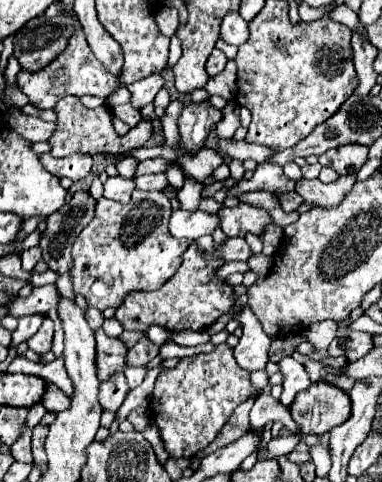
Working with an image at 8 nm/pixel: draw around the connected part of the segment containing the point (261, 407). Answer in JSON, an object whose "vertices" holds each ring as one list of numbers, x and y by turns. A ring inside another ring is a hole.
{"vertices":[[260,394,250,410,250,426,252,430,264,428,268,422,282,422,290,432,300,434,296,422,292,420,286,406,282,406,278,400,274,400,270,394]]}

